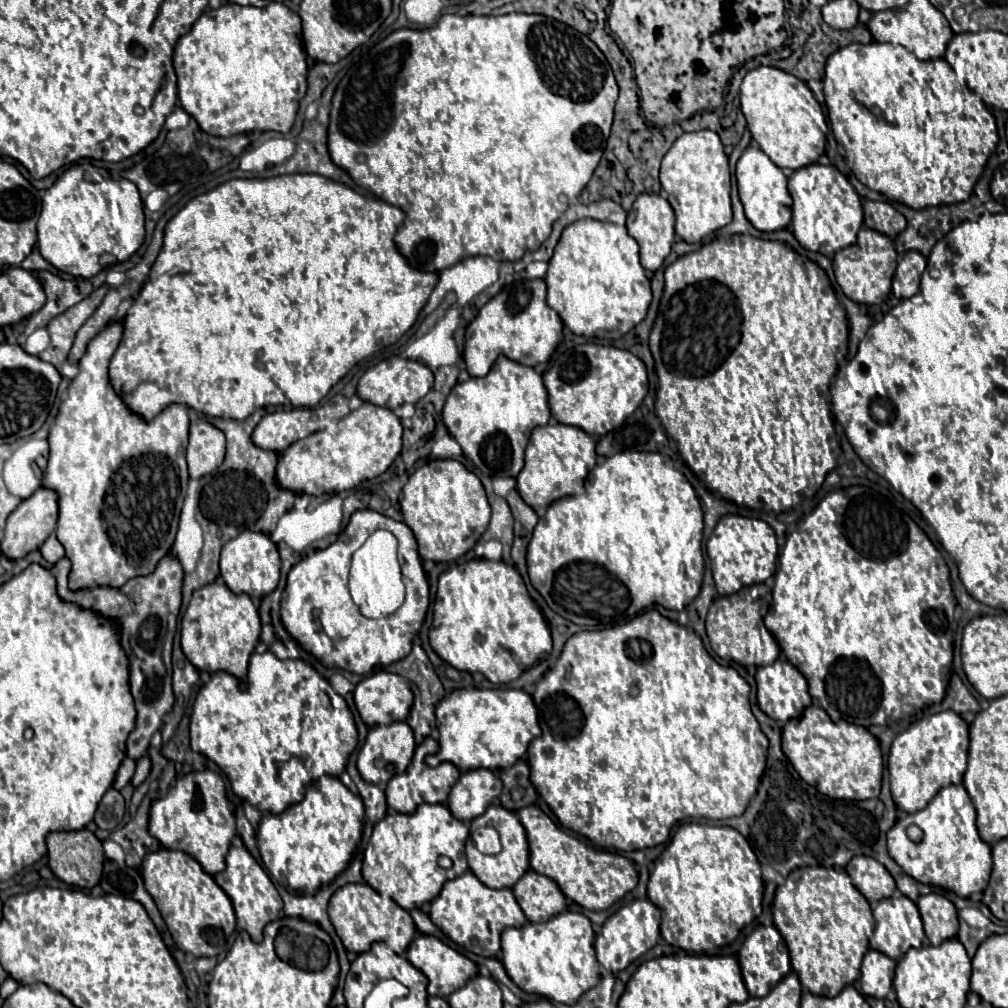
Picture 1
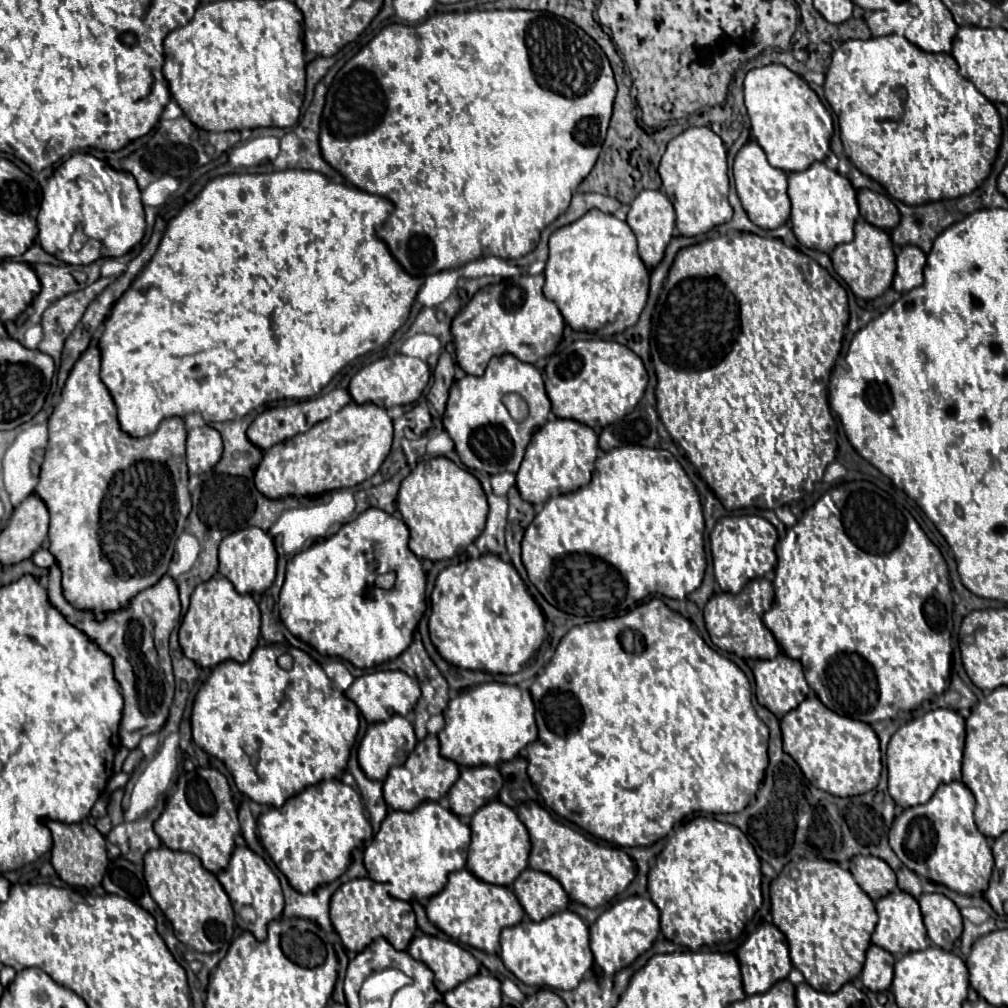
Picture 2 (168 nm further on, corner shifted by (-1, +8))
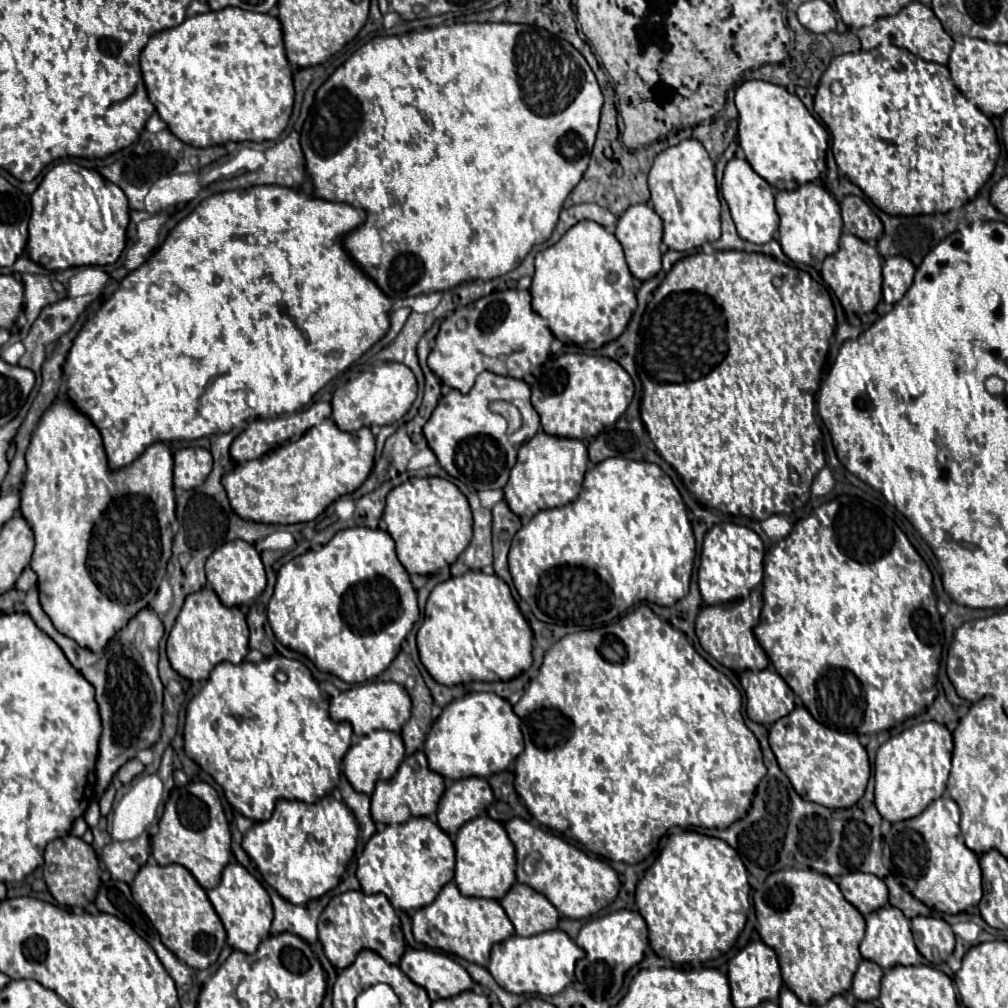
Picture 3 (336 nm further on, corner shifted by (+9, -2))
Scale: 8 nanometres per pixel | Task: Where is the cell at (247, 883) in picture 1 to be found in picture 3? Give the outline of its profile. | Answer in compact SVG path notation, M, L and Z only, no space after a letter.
M228 864L222 872L222 882L216 888L208 890L208 898L226 928L226 942L234 950L254 954L258 944L268 936L272 924L272 902L262 884L244 866Z

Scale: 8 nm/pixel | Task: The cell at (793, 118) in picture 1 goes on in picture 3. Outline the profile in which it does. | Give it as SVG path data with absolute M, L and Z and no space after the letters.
M750 80L736 90L736 108L740 114L738 144L754 172L772 188L792 190L792 184L814 182L826 172L830 134L796 94L788 94L786 88L764 80Z

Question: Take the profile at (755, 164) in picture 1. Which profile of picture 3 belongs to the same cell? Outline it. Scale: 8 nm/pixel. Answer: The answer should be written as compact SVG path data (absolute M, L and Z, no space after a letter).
M732 158L726 164L722 180L722 196L728 202L732 220L742 240L748 240L752 244L766 244L774 238L774 232L778 230L778 214L774 210L774 190L764 178L760 178L752 170L752 166L744 158Z

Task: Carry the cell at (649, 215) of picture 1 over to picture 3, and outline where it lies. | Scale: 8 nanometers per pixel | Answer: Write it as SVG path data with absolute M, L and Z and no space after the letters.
M636 204L630 206L620 218L618 218L618 226L616 226L616 238L624 248L626 254L626 262L628 268L632 272L634 278L638 280L650 280L654 278L662 264L660 264L660 244L662 244L662 220L660 216L654 212L654 208L650 204Z

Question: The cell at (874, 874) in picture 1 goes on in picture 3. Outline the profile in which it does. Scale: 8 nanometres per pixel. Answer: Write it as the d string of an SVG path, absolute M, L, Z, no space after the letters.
M850 872L850 874L842 876L838 882L840 882L840 890L842 890L844 898L852 906L856 906L862 916L888 904L886 884L880 878L876 878L874 874Z

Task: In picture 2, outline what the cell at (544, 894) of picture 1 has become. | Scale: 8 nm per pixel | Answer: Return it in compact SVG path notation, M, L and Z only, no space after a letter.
M526 868L514 880L514 894L532 920L544 920L568 906L568 894L550 874Z

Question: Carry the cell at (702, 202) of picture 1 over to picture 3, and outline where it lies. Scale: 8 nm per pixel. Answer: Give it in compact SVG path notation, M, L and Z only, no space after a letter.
M682 140L654 158L648 174L652 206L664 222L664 244L672 250L692 250L720 238L719 189L714 164L698 140Z

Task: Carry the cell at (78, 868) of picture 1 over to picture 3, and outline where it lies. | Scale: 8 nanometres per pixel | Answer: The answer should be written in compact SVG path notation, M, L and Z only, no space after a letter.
M72 834L52 840L44 850L44 882L58 904L84 908L88 902L94 902L100 886L100 862L96 852L90 844Z

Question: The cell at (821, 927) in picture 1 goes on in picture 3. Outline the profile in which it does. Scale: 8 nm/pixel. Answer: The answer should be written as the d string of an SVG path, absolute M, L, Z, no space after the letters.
M794 866L790 870L778 870L770 874L764 884L754 892L754 908L758 918L758 934L766 946L776 950L784 984L804 1004L824 1004L836 994L850 990L856 966L860 964L860 942L864 938L864 916L842 896L838 884L808 866Z

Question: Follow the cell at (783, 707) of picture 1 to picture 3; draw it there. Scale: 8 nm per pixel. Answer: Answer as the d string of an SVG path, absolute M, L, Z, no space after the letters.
M746 670L740 684L746 692L746 714L758 724L774 724L794 708L792 690L786 696L786 682L774 670Z

